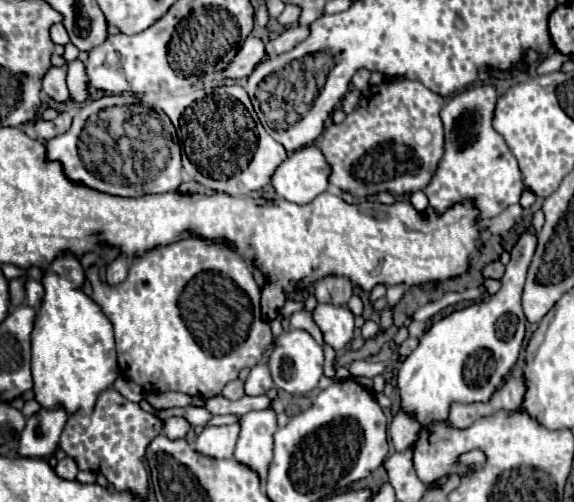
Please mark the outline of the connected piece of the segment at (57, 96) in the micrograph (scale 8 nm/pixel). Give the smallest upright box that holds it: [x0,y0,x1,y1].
[42,67,70,101]

